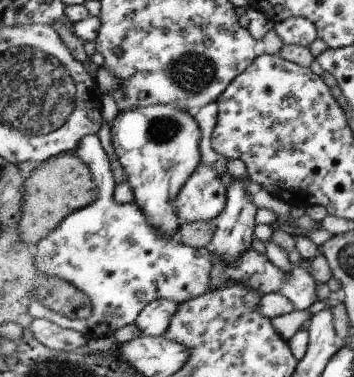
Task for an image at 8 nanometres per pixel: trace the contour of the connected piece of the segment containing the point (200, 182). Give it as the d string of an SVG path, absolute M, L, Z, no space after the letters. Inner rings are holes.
M199 164L178 194L177 216L188 222L213 221L225 210L226 186L213 164Z

